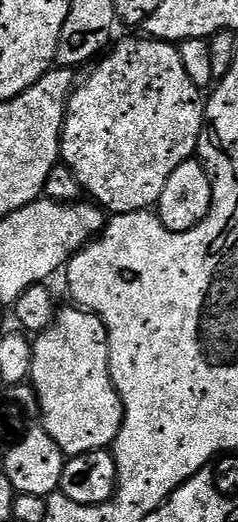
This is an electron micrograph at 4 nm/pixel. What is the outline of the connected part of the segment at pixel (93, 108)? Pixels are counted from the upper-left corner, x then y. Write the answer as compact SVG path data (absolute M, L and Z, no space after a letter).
M119 39L117 43L89 69L89 71L91 70L90 77L88 77L83 84L81 81L81 83L75 87L74 91L70 94L70 101L66 103L66 121L62 127L61 163L70 168L71 174L78 180L81 191L85 193L86 196L87 194L90 195L87 197L89 197L91 201L97 202L110 214L140 212L153 209L155 205L157 205L160 194L164 194L164 185L168 182L168 178L172 178L172 170L176 170L176 166L180 166L185 160L191 159L191 157L197 153L198 141L203 139L204 136L204 121L206 120L204 92L203 89L197 88L192 82L192 78L188 78L188 74L184 71L184 62L180 62L180 54L178 53L177 47L166 40L141 39L142 40L122 41Z

